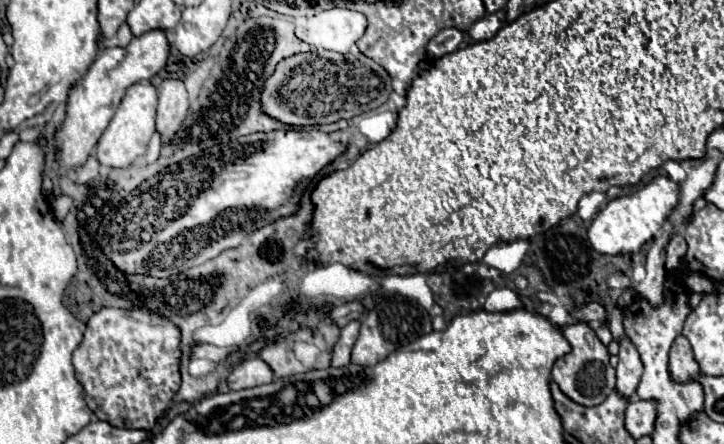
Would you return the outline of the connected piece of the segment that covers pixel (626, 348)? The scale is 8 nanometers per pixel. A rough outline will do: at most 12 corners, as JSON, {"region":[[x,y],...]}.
{"region":[[625,336],[619,344],[617,392],[635,398],[643,362]]}

